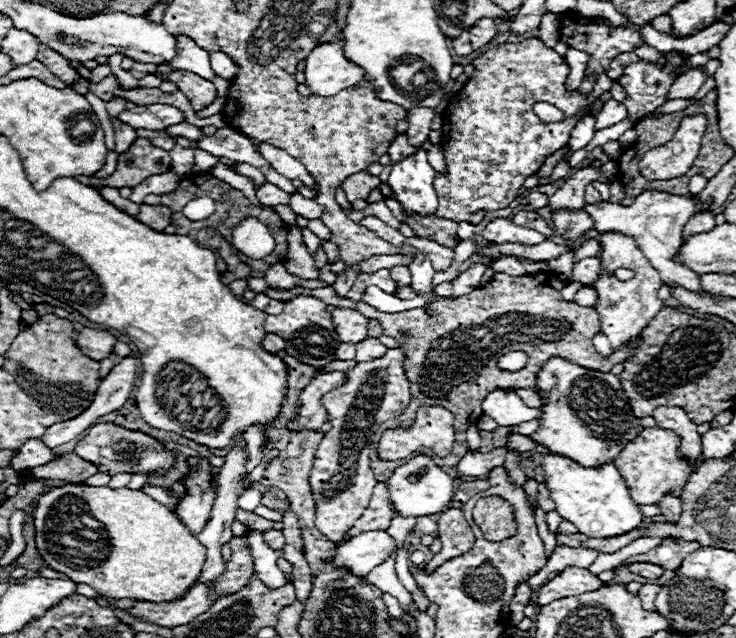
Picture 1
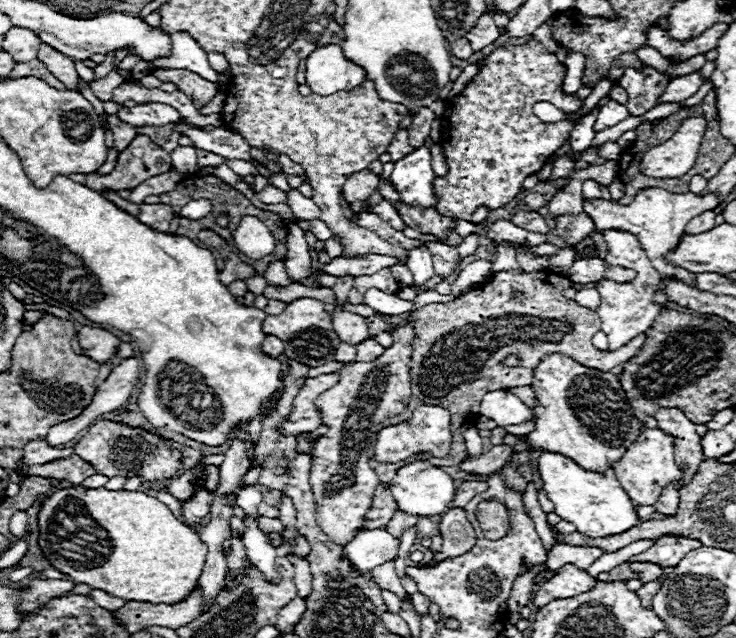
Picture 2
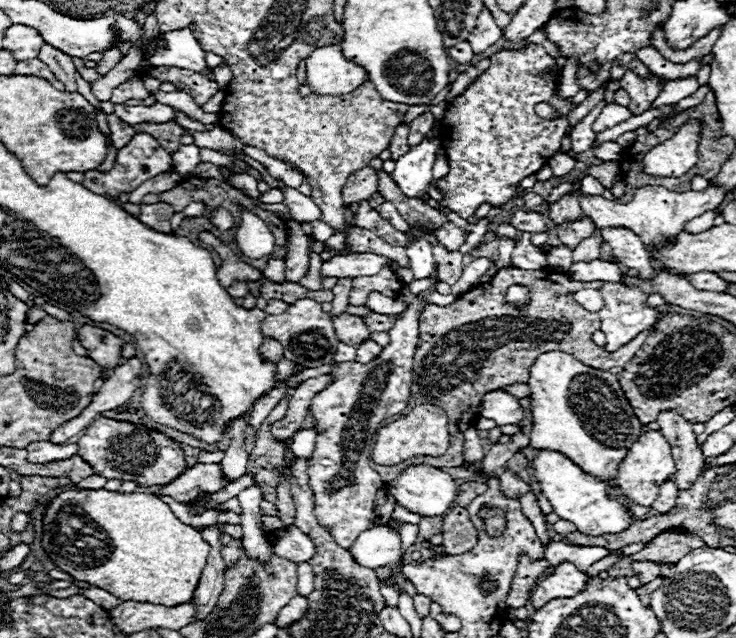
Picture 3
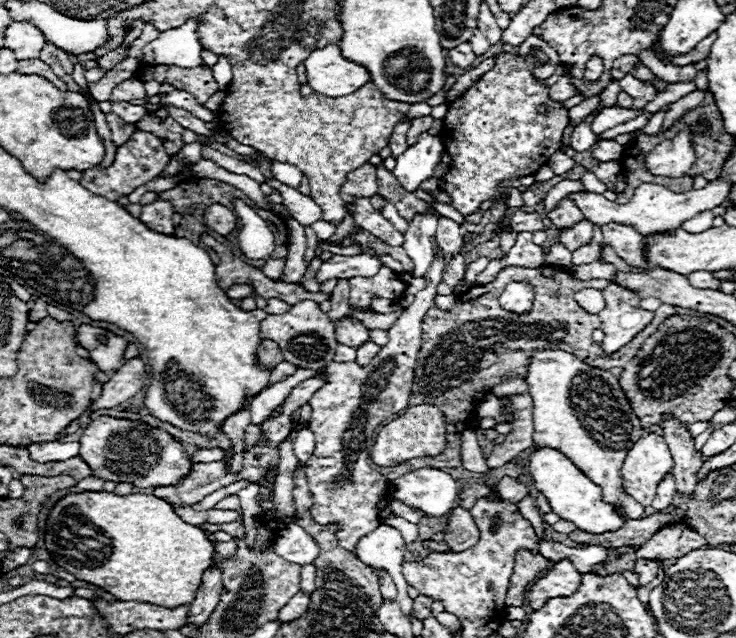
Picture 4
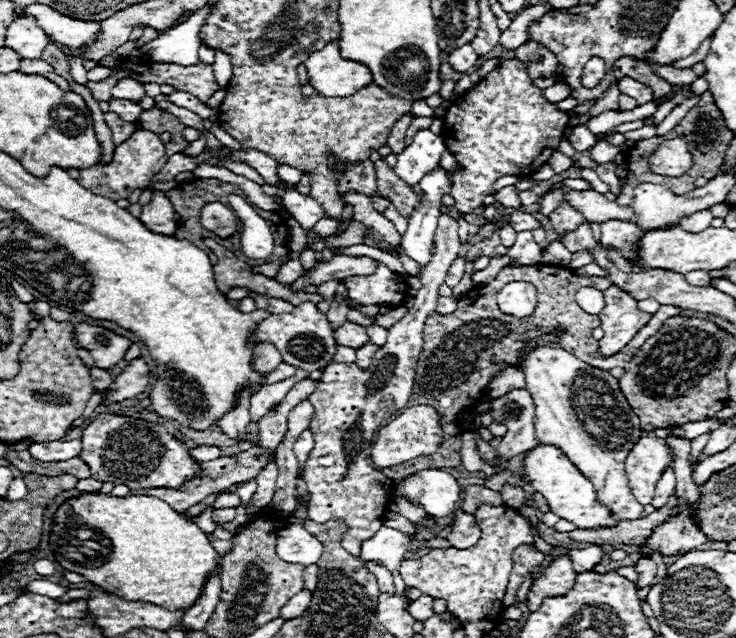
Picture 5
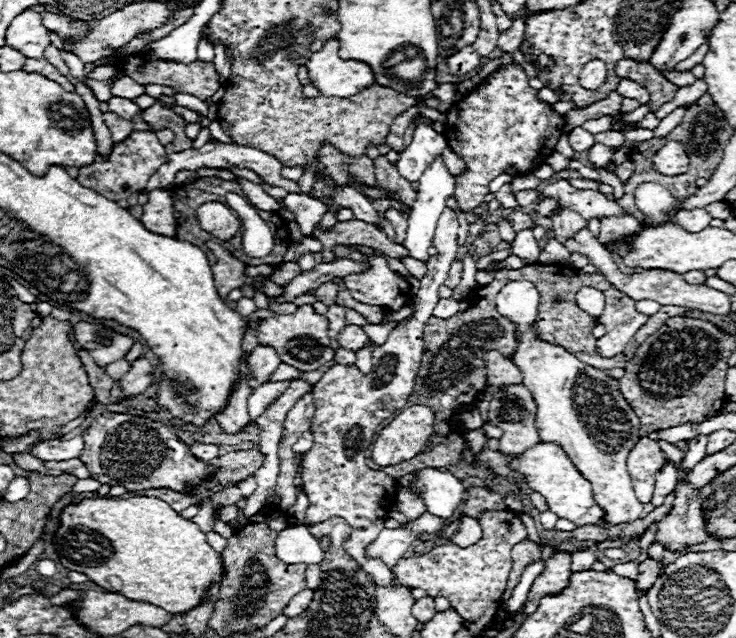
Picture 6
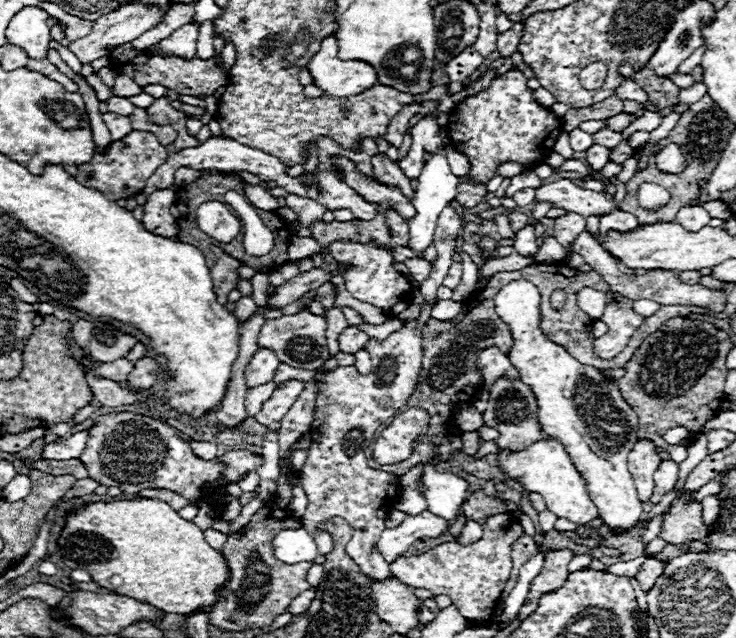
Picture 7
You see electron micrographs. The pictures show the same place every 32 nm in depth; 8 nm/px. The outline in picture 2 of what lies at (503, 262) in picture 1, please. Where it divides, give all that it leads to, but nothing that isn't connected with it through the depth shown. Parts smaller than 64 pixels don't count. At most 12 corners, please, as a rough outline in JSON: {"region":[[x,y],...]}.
{"region":[[510,242],[498,246],[492,270],[522,270]]}

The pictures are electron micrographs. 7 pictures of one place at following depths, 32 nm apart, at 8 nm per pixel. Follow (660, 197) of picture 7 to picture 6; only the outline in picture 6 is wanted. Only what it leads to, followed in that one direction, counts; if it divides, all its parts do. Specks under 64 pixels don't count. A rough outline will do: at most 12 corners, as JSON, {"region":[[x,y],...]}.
{"region":[[652,182],[636,188],[636,206],[652,216],[644,226],[666,222],[672,194]]}

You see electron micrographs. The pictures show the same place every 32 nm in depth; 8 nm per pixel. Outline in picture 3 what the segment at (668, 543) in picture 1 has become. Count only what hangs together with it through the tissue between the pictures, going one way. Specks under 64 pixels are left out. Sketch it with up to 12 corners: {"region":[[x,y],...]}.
{"region":[[682,530],[652,538],[636,560],[678,562],[704,542]]}

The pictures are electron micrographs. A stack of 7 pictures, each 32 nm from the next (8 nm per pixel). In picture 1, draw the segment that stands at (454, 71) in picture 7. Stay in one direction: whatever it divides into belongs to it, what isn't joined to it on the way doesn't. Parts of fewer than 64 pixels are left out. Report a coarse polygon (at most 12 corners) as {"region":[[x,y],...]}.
{"region":[[469,29],[452,42],[458,56],[470,56],[473,49],[469,41]]}

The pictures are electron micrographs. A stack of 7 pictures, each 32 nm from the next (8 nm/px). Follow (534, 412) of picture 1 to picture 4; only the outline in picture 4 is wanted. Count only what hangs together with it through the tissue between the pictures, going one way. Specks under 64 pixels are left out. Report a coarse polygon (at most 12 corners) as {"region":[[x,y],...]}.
{"region":[[488,394],[478,404],[478,416],[492,416],[498,422],[506,422],[500,416],[502,398]]}

